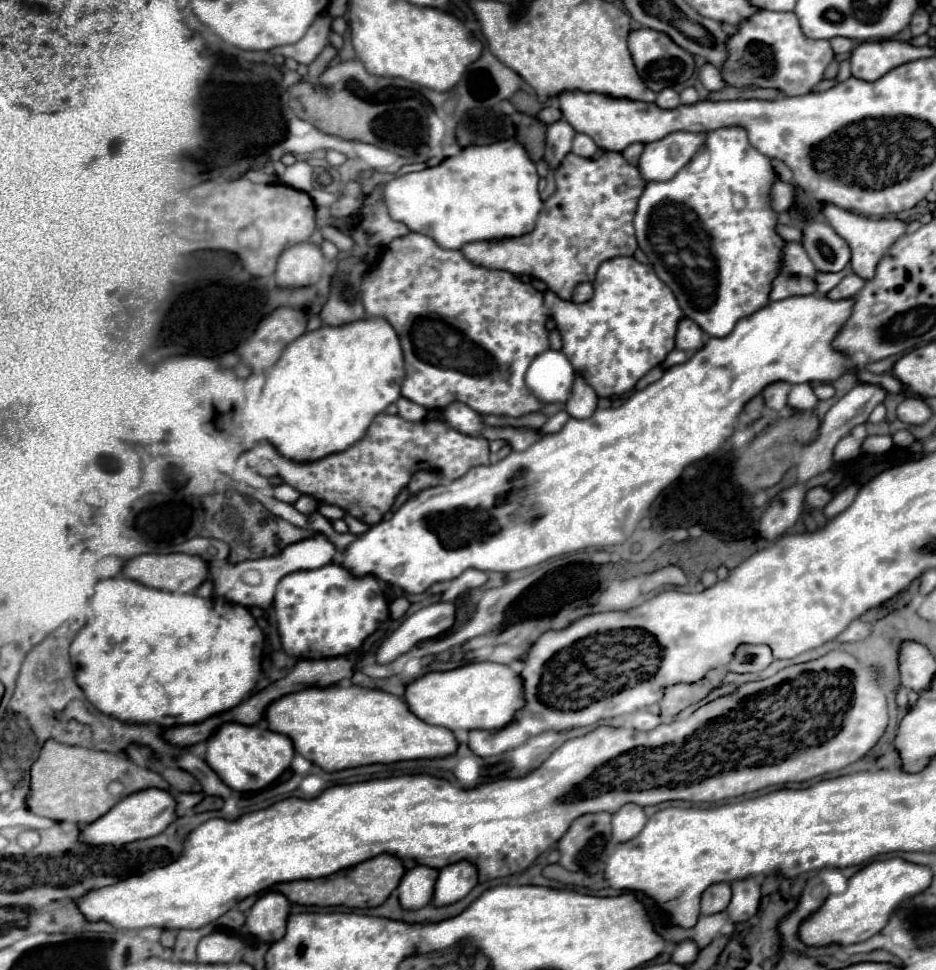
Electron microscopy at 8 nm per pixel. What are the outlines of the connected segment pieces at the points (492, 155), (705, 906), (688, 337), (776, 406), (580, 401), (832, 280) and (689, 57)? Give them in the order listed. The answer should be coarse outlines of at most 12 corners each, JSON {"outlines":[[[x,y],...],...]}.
{"outlines":[[[516,139],[386,185],[444,249],[530,233],[540,177]],[[728,883],[712,885],[702,895],[702,915],[726,911],[732,899]],[[682,319],[676,349],[698,351],[704,347],[702,329]],[[772,383],[762,391],[766,407],[782,411],[790,383]],[[576,377],[564,407],[574,419],[588,419],[596,411],[594,389]],[[818,273],[818,293],[826,297],[848,273]],[[636,29],[628,47],[652,91],[692,77],[694,55],[666,33]]]}

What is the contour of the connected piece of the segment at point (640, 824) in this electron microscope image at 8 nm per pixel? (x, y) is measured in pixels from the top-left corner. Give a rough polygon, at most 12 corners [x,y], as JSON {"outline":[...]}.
{"outline":[[638,805],[612,815],[612,843],[636,837],[646,825]]}

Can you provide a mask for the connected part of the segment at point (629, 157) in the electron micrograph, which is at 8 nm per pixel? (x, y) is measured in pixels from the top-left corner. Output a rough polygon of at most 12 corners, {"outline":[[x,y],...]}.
{"outline":[[642,143],[628,145],[622,151],[622,157],[630,165],[638,165]]}

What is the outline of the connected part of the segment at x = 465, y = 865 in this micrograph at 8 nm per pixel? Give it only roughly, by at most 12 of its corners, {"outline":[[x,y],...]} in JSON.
{"outline":[[470,861],[440,869],[434,905],[466,897],[478,883]]}

